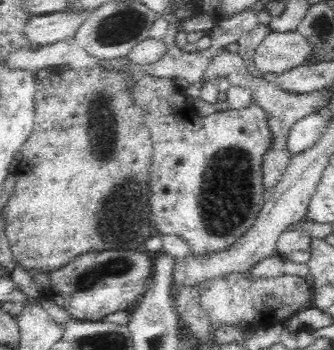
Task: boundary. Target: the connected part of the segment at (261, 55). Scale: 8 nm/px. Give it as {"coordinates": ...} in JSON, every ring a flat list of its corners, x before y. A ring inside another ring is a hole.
{"coordinates":[[296,30,268,33,256,47,252,61,262,75,281,75,317,57,310,41]]}

